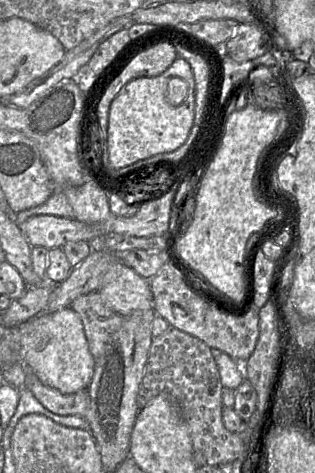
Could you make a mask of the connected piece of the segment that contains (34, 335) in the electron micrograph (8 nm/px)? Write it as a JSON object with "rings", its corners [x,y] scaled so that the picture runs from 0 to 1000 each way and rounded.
{"rings":[[[225,649],[200,651],[165,664],[124,664],[57,689],[70,706],[63,761],[133,810],[200,833],[232,833],[283,816],[302,786],[305,765],[283,740],[263,683]]]}

